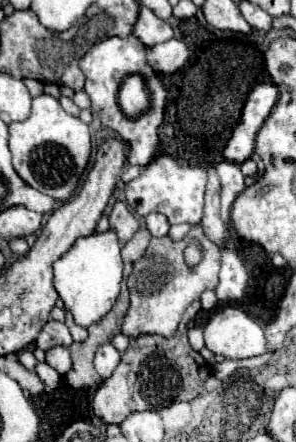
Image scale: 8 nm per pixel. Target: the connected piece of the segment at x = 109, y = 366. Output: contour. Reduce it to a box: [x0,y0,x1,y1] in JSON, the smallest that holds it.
[93,343,121,379]

